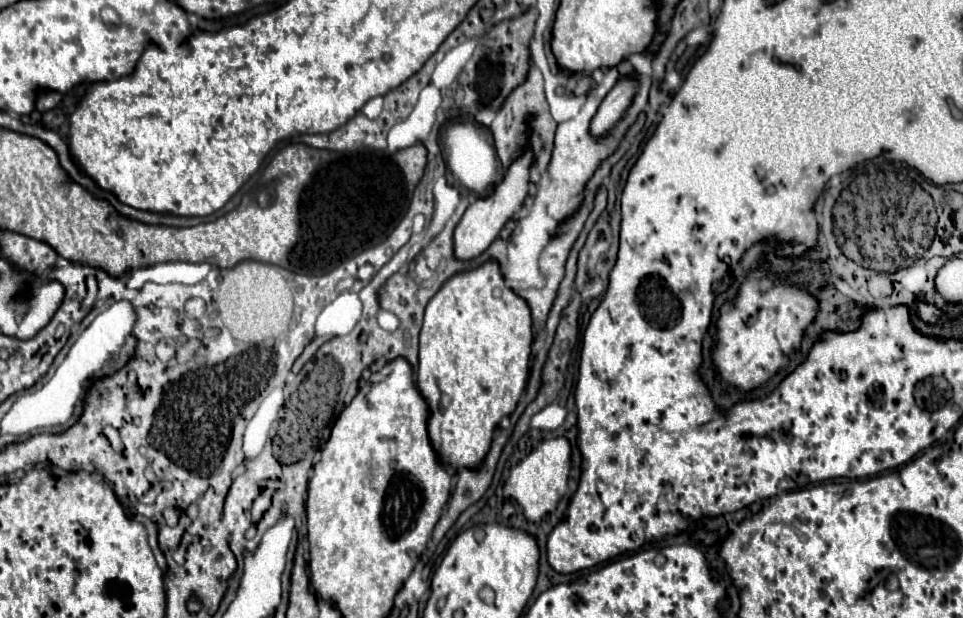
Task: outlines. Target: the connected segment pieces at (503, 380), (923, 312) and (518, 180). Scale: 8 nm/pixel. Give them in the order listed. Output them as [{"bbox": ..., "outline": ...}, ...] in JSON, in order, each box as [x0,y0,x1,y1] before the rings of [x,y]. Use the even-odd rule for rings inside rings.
[{"bbox":[417,260,533,470],"outline":[[[495,260],[483,266],[453,276],[445,286],[431,298],[425,310],[423,328],[419,334],[419,370],[417,388],[429,406],[427,432],[439,462],[453,470],[477,470],[485,460],[493,430],[503,416],[509,416],[519,396],[525,390],[529,374],[529,356],[533,344],[533,320],[525,300],[521,300],[503,282]]]},{"bbox":[917,296,941,324],"outline":[[[919,296],[919,298],[917,298],[917,316],[919,316],[923,322],[927,322],[927,324],[935,324],[935,322],[939,320],[941,312],[939,312],[933,304],[923,302],[921,296]]]},{"bbox":[453,152,533,262],"outline":[[[529,152],[521,154],[521,158],[517,158],[513,162],[513,166],[509,166],[509,170],[505,172],[505,178],[497,184],[497,188],[491,196],[475,200],[473,204],[469,204],[469,208],[465,210],[465,214],[463,214],[463,218],[457,224],[455,234],[453,234],[453,256],[455,256],[455,260],[469,262],[469,260],[475,260],[477,256],[481,256],[489,248],[489,244],[499,236],[505,222],[511,220],[519,212],[519,208],[523,206],[523,200],[527,198],[527,190],[531,184],[529,182],[531,160],[533,160],[533,154],[529,154]]]}]

